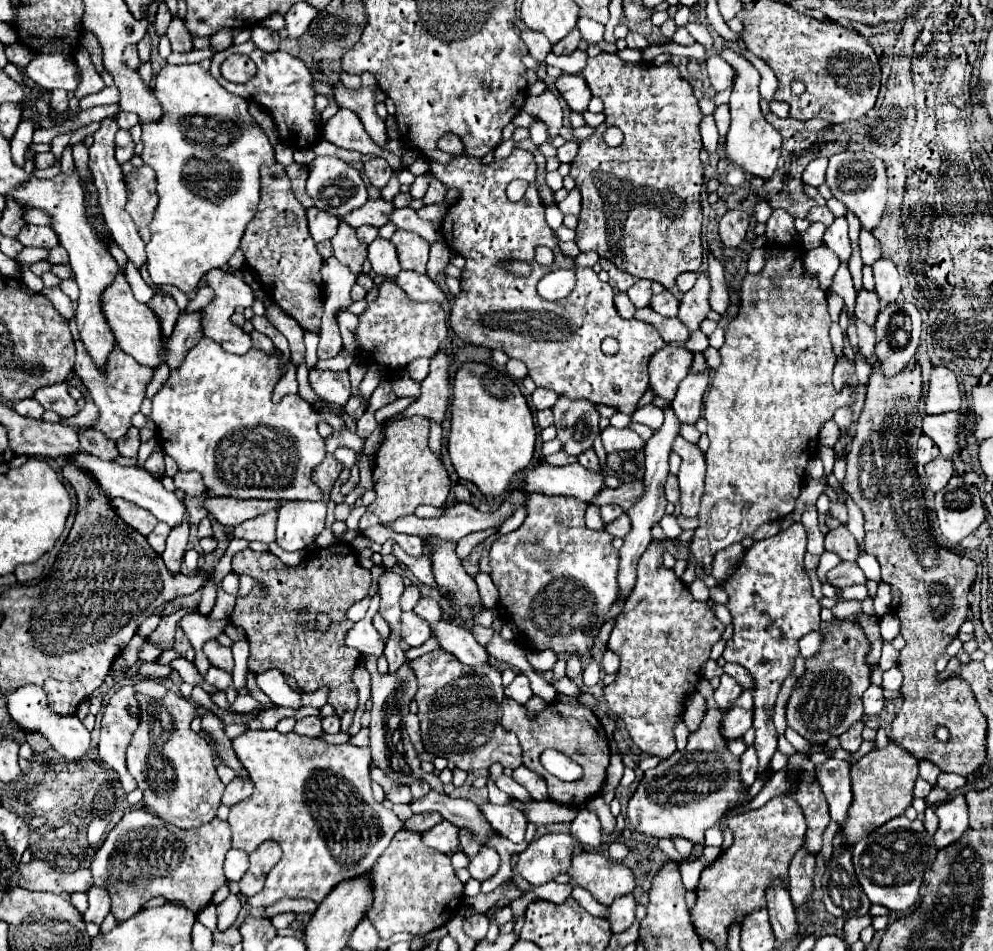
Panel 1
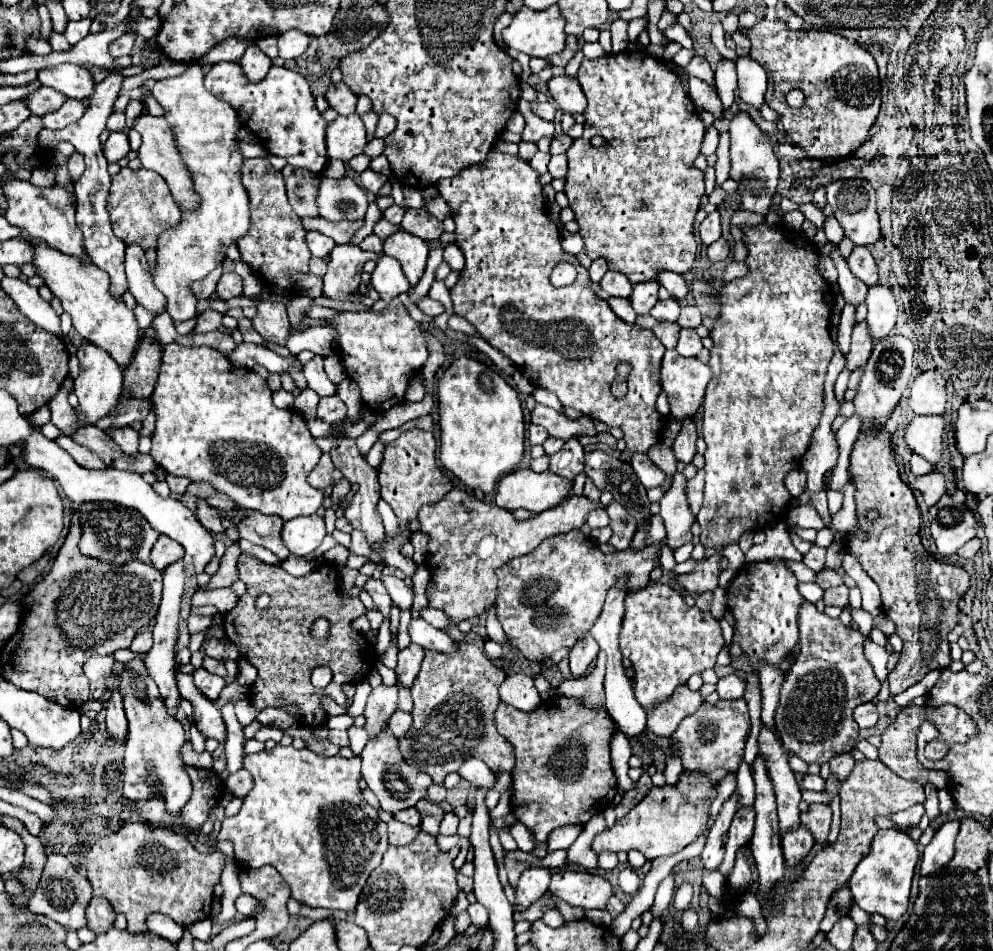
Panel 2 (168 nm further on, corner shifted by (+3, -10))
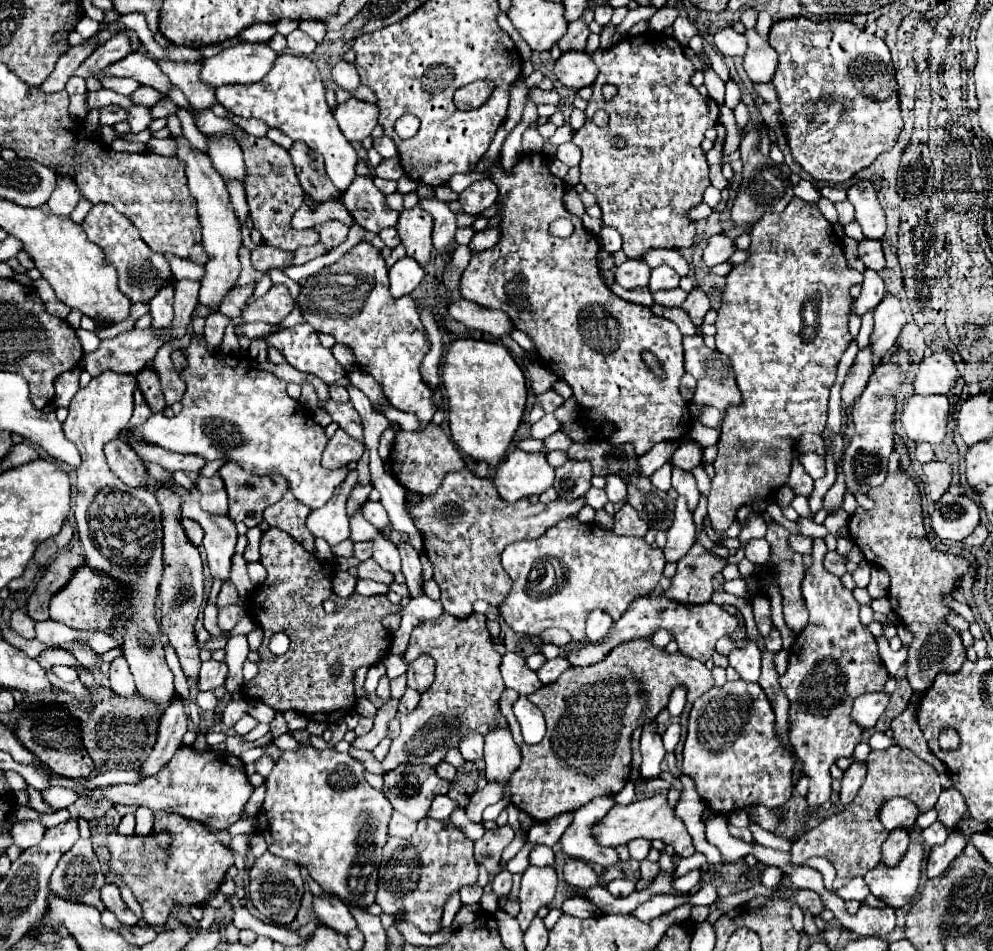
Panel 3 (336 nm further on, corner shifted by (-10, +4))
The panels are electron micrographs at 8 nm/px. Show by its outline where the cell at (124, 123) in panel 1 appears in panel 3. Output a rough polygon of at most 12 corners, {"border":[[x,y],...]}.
{"border":[[139,87],[131,97],[145,105],[157,105],[163,95],[153,87]]}

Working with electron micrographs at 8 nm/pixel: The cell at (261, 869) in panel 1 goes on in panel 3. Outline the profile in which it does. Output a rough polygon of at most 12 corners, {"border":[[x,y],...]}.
{"border":[[261,855],[249,877],[249,899],[275,925],[299,909],[299,865]]}

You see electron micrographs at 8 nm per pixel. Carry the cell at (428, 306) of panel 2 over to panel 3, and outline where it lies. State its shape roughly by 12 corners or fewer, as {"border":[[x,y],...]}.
{"border":[[461,299],[449,315],[497,339],[515,329],[507,313]]}

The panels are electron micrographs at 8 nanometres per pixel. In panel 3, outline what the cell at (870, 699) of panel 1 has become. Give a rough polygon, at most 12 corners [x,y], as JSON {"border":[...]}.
{"border":[[865,693],[853,703],[851,719],[873,729],[889,705],[885,693]]}

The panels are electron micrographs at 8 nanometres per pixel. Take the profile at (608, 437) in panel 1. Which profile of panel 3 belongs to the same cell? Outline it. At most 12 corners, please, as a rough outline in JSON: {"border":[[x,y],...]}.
{"border":[[673,469],[673,489],[687,499],[693,513],[699,489],[693,473]]}

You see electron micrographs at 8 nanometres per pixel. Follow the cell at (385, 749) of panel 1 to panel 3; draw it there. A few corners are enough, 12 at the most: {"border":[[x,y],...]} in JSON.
{"border":[[399,765],[385,775],[383,795],[413,821],[433,797],[449,791],[429,765]]}

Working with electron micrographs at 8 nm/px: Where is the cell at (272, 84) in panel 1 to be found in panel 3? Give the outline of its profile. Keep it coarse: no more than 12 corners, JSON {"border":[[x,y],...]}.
{"border":[[283,53],[253,85],[215,95],[321,153],[339,193],[359,155],[311,59]]}

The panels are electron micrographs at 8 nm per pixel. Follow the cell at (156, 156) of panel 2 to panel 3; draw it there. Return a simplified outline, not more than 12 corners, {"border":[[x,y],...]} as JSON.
{"border":[[175,137],[211,255],[199,303],[235,287],[239,221],[211,159]]}

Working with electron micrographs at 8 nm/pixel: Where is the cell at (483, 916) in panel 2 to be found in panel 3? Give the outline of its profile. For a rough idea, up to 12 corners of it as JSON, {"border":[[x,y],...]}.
{"border":[[505,869],[493,879],[493,893],[503,897],[513,885],[511,873]]}

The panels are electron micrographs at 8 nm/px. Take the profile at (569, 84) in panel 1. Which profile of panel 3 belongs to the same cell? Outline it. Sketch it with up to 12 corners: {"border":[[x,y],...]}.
{"border":[[585,51],[563,53],[555,77],[571,87],[591,85],[599,69]]}

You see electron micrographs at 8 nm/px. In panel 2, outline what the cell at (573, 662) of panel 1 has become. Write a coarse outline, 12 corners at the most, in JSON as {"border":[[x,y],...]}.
{"border":[[584,635],[570,651],[572,677],[584,677],[600,647]]}

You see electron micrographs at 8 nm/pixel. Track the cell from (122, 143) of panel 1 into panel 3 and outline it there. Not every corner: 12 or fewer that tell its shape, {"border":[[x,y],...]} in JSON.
{"border":[[101,91],[103,99],[127,109],[131,133],[145,131],[153,117],[147,105],[119,93]]}

